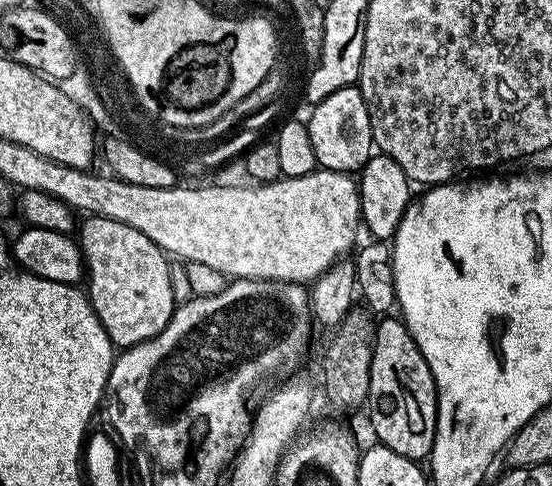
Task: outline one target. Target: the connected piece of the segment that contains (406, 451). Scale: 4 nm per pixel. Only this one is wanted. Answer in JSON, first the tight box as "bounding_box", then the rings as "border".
{"bounding_box":[364,317,438,463],"border":[[[394,317],[379,320],[374,330],[372,371],[364,409],[370,412],[377,444],[404,455],[404,459],[422,463],[429,458],[436,435],[438,389],[424,355],[406,330],[406,322]]]}

